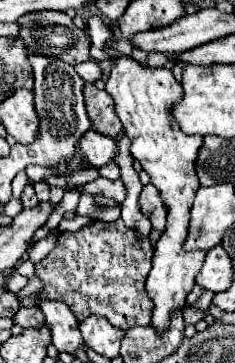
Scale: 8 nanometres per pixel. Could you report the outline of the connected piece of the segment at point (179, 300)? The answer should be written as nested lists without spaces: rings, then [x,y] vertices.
[[[89,17],[87,33],[91,37],[91,57],[93,59],[109,59],[113,63],[105,89],[115,101],[115,113],[123,123],[123,133],[131,139],[131,155],[141,161],[143,169],[149,173],[151,183],[161,191],[163,201],[169,207],[167,229],[155,245],[153,253],[153,269],[145,281],[145,289],[149,299],[153,301],[151,311],[151,327],[161,335],[169,325],[173,311],[185,307],[185,299],[195,285],[195,277],[201,271],[205,251],[183,251],[183,241],[189,229],[189,211],[193,205],[195,191],[199,189],[199,179],[195,175],[195,159],[197,151],[203,143],[201,135],[185,135],[169,109],[175,101],[181,99],[183,91],[173,73],[165,67],[143,67],[139,61],[127,55],[111,57],[107,53],[109,41],[113,39],[113,29],[101,17]]]

